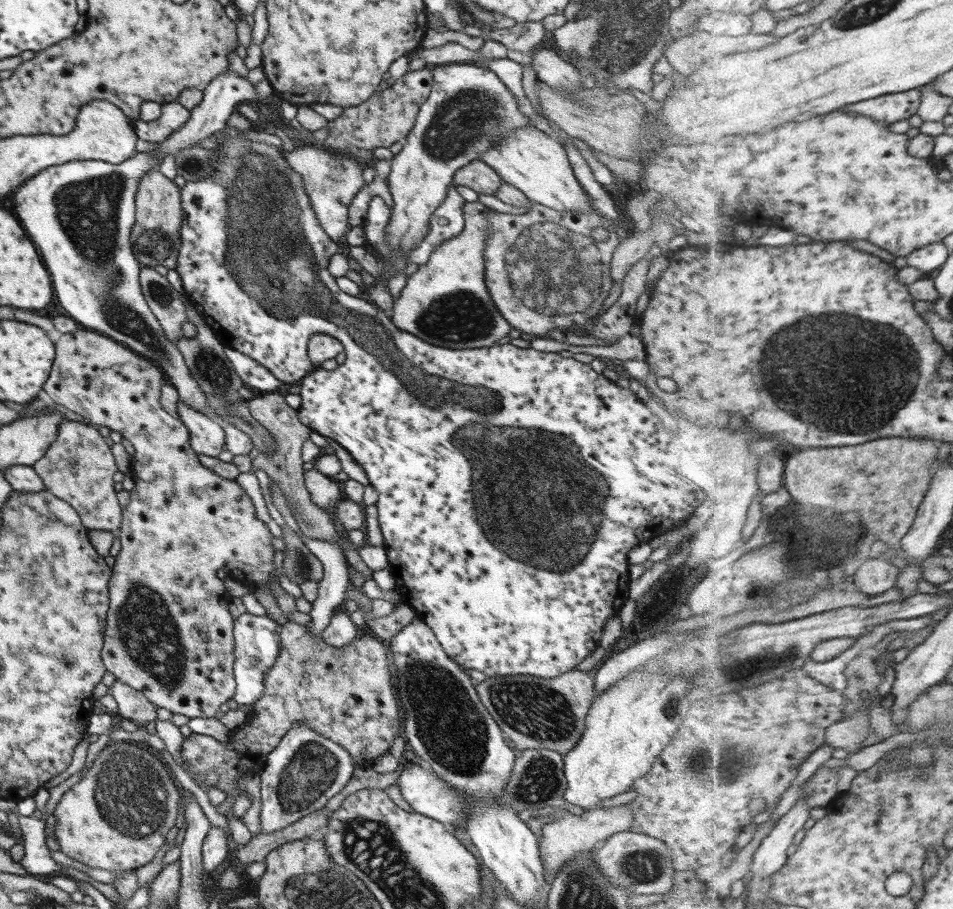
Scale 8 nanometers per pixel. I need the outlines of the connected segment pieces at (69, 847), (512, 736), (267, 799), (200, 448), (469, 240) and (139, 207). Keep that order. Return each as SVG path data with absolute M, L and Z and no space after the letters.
M111 742L99 752L92 766L86 771L85 776L62 795L53 812L56 818L53 834L59 840L60 851L90 868L102 868L102 870L111 870L117 873L122 873L125 870L134 870L152 862L160 846L166 843L166 834L175 826L176 818L178 818L178 807L181 806L182 799L181 788L159 754L152 754L150 751L127 742Z
M579 669L556 678L530 675L488 677L475 686L485 709L493 716L504 737L517 749L552 749L564 756L580 740L586 715L593 703L595 682L592 675Z
M297 722L282 738L278 746L268 754L266 762L256 776L260 777L262 809L260 813L260 829L264 834L275 830L282 830L293 822L300 820L308 813L320 810L336 794L340 794L352 774L354 765L353 756L346 752L339 744L324 738L321 734L309 729L305 722Z
M180 400L178 410L179 419L189 430L189 441L194 452L216 458L226 449L225 430L217 422Z
M479 200L465 201L462 232L436 247L429 261L407 278L399 297L394 298L390 317L400 330L434 346L452 350L490 347L508 340L510 323L499 313L484 284L483 252L487 245L491 211Z
M159 169L149 170L141 179L135 196L135 223L131 230L131 247L142 266L165 266L174 270L181 247L181 224L185 219L182 210L181 188Z

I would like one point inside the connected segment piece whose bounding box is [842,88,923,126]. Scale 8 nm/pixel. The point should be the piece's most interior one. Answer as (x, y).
(891, 108)

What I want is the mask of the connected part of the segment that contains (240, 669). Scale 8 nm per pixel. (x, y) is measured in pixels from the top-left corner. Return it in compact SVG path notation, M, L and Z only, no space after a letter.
M246 613L238 616L233 622L235 642L233 673L236 681L236 692L232 699L238 705L253 705L265 691L265 674L276 662L280 654L280 634L282 626L268 616L255 616Z

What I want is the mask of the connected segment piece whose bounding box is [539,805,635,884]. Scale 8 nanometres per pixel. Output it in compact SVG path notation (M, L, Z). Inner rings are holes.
M619 805L585 810L580 815L566 812L563 817L557 819L554 823L543 825L543 837L539 843L545 879L548 884L553 881L555 874L565 865L565 862L573 859L578 853L594 850L613 834L630 831L635 814L630 805Z

